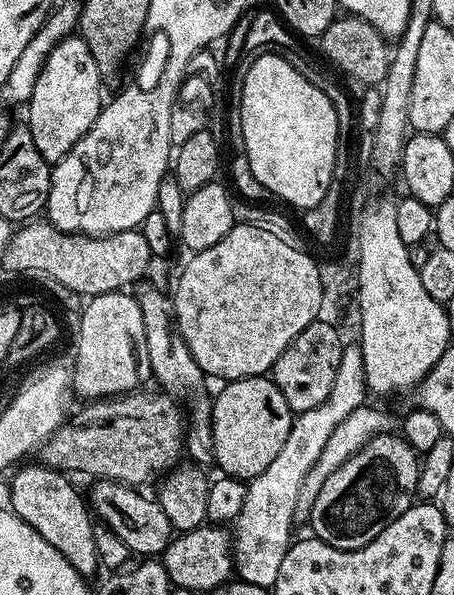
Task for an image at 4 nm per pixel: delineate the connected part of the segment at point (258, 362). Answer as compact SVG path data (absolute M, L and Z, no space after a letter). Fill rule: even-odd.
M237 222L218 245L195 252L185 265L176 283L176 296L171 296L170 307L178 335L180 330L179 338L205 376L231 381L268 375L278 357L282 357L286 345L290 345L306 325L321 318L320 306L326 303L321 264L316 264L306 252L299 251L288 241L255 222Z

